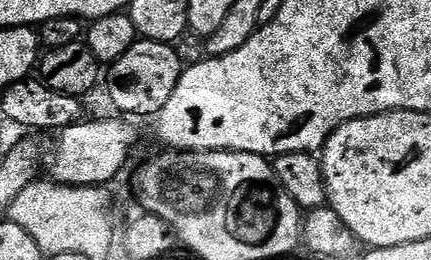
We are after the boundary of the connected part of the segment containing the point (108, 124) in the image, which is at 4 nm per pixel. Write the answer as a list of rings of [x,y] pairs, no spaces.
[[[90,118],[84,119],[78,124],[64,128],[62,132],[58,133],[57,139],[59,140],[55,144],[55,157],[51,160],[51,176],[50,179],[56,184],[67,184],[70,188],[102,188],[104,186],[110,185],[110,180],[122,170],[127,164],[127,159],[131,156],[131,151],[135,148],[135,143],[138,142],[139,136],[135,133],[134,123],[128,122],[123,118],[115,118],[119,120],[90,120]]]

